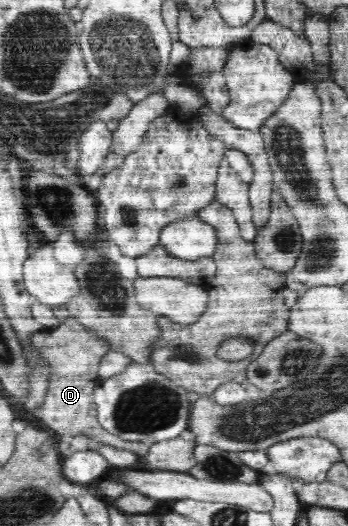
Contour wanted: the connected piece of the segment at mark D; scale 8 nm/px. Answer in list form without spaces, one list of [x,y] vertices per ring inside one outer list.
[[[70,316],[64,324],[55,328],[46,328],[30,336],[34,349],[40,351],[40,355],[48,361],[52,376],[50,386],[46,392],[46,406],[34,412],[38,420],[47,426],[59,439],[71,439],[79,434],[87,436],[91,442],[99,442],[117,448],[127,450],[143,457],[150,450],[150,445],[144,442],[128,442],[118,435],[110,434],[103,430],[101,423],[97,421],[95,414],[94,390],[97,389],[100,378],[98,376],[99,362],[109,351],[108,339],[98,337],[92,330],[82,327],[76,319]]]

